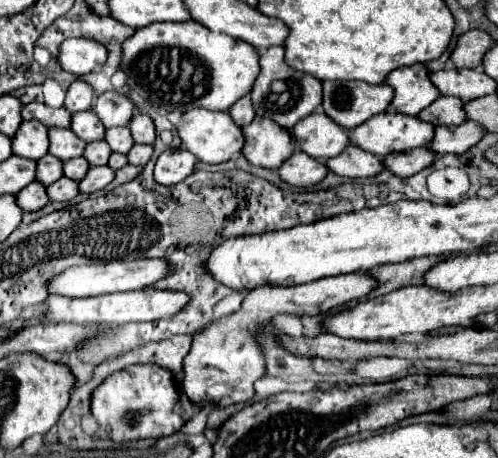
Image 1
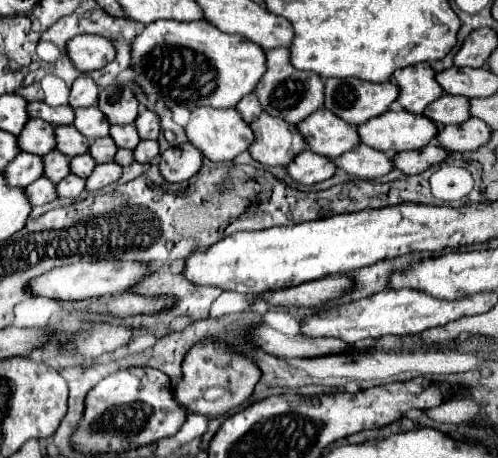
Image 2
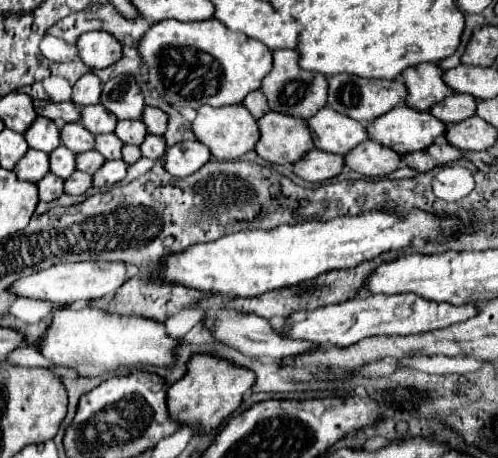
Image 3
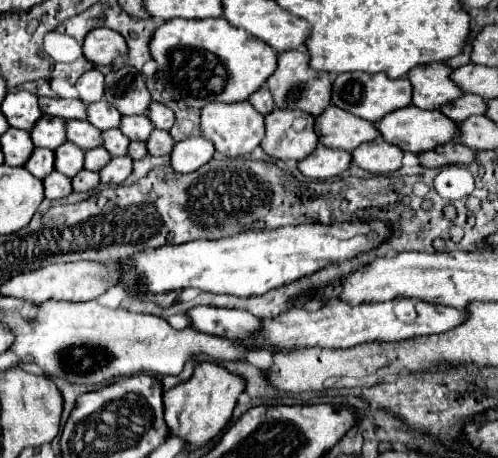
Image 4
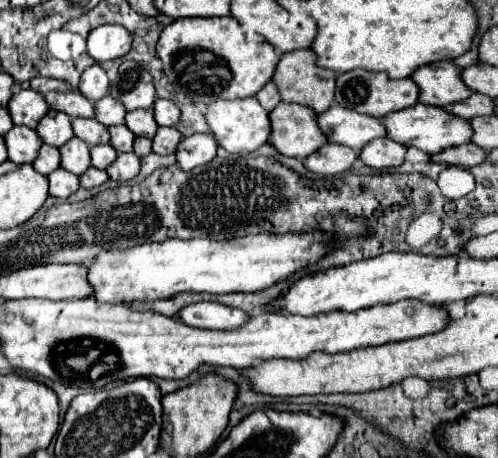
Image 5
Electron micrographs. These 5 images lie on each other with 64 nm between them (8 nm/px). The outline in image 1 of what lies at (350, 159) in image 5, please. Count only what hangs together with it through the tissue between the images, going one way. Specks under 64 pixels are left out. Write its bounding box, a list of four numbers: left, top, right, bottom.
[280,152,328,186]

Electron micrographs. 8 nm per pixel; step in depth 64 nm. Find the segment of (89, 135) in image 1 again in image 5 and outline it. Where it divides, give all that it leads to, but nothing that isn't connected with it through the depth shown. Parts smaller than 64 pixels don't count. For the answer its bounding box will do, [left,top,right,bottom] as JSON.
[96,96,126,126]

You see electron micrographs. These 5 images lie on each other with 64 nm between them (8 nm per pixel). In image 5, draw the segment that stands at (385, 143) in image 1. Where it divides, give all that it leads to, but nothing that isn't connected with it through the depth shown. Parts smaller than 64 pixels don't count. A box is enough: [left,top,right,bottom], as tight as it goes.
[386,104,472,154]

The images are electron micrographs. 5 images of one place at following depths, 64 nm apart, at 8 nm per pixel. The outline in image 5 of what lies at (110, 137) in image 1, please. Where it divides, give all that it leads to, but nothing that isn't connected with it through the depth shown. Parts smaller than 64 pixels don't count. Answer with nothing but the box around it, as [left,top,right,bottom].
[126,110,158,138]

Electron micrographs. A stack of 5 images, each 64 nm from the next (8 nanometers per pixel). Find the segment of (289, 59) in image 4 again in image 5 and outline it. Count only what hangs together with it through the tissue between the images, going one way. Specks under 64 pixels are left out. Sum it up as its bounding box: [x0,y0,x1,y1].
[272,48,338,114]

